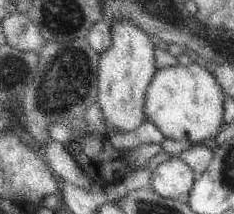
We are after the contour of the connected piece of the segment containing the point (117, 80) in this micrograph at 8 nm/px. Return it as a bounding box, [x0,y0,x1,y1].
[97,19,156,134]

